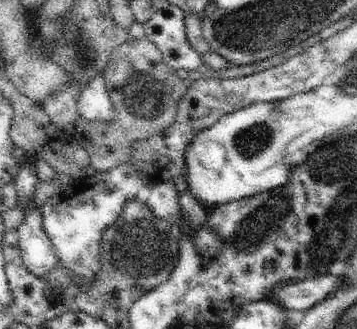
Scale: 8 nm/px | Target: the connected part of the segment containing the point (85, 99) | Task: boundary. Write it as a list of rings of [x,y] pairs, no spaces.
[[[104,73],[92,77],[78,100],[79,117],[90,122],[106,122],[114,119],[115,107],[110,99]]]

